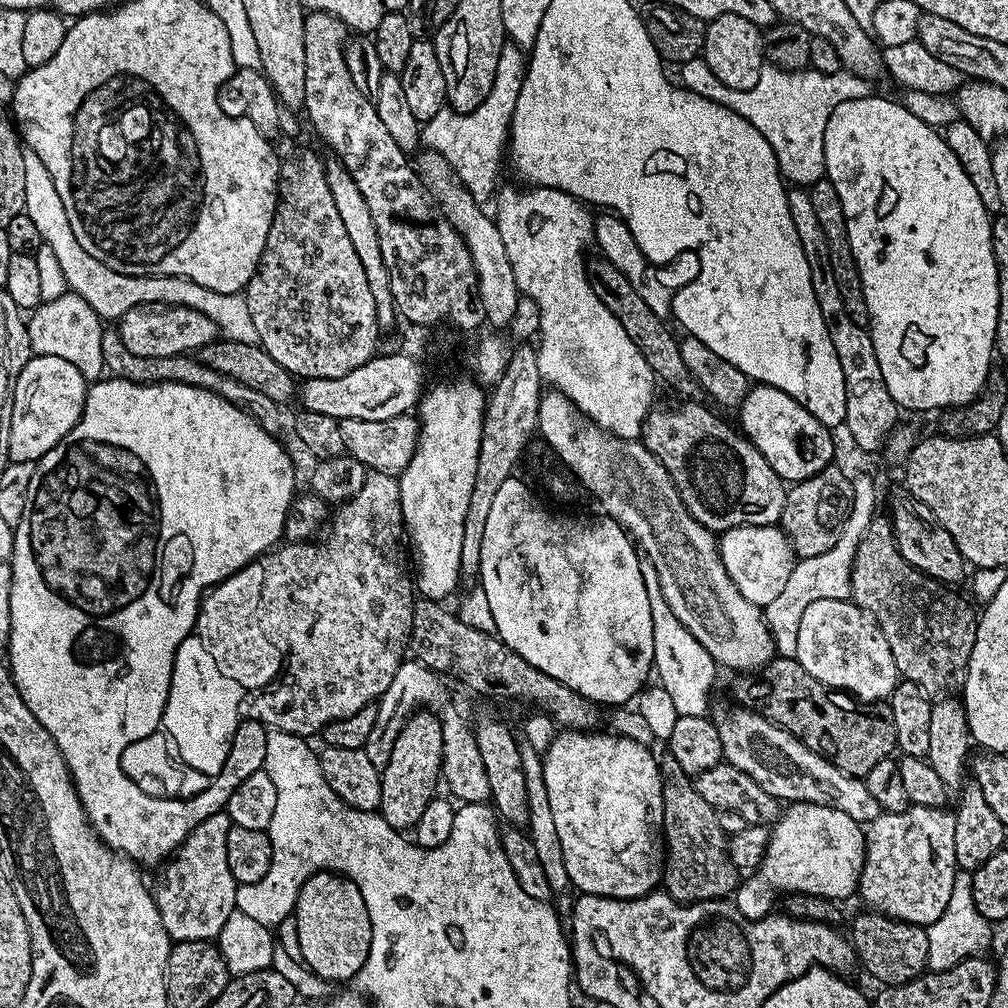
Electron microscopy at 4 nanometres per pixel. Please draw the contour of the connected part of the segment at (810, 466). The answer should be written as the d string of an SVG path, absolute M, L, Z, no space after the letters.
M757 383L749 387L746 398L740 403L738 415L743 435L747 436L750 443L763 454L766 462L770 462L770 466L780 475L781 480L785 482L805 480L833 463L832 455L836 452L836 444L832 441L833 433L825 424L818 422L818 418L810 414L810 410L806 410L798 401L790 398L790 394L769 384Z

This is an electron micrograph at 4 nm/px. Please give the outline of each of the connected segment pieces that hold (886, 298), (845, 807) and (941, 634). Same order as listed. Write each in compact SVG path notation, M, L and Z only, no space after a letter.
M875 94L842 102L834 110L834 114L830 114L830 122L826 122L824 157L826 178L832 183L834 190L838 190L838 198L842 202L846 234L866 298L866 324L872 333L874 354L878 354L878 366L886 381L886 390L890 390L890 398L894 398L901 409L913 408L916 412L928 412L931 408L962 408L972 403L973 398L984 389L988 374L994 368L994 326L998 326L998 266L994 262L992 249L993 217L986 206L982 206L982 198L978 198L978 190L974 190L970 178L966 178L962 162L954 158L954 150L946 146L943 135L922 122L922 118L914 118L914 114L910 114L903 102L899 99L887 100L886 97Z
M720 704L716 708L715 705L710 712L710 719L718 730L718 738L722 738L724 760L738 766L738 770L742 770L742 774L750 774L750 778L754 778L754 782L758 782L758 786L762 786L762 790L766 790L766 794L770 794L781 802L806 800L815 804L835 806L838 810L842 810L842 814L850 814L850 818L854 818L862 826L882 815L878 798L874 798L874 794L870 794L867 783L861 777L846 774L835 762L807 748L797 736L790 734L780 724L775 724L773 720L768 719L764 713L757 712L755 708L731 707L727 708L726 705Z
M873 515L866 534L858 542L851 599L874 614L903 679L925 690L944 688L967 669L976 641L977 609L956 590L910 566L898 550L891 519L880 515Z

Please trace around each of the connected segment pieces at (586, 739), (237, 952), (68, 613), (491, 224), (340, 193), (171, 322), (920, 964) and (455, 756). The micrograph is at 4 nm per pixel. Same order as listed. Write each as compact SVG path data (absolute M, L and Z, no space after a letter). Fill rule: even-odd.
M560 730L553 735L548 747L543 749L542 759L544 762L544 777L546 778L546 798L550 798L550 810L554 813L554 827L558 830L558 838L562 842L562 858L566 858L566 874L570 874L570 882L573 889L577 893L585 896L605 896L606 898L614 898L615 900L637 900L639 896L644 896L646 893L653 891L661 883L662 869L664 866L664 853L666 851L664 846L664 819L662 818L662 778L660 777L660 766L657 757L652 757L652 748L647 744L639 744L638 742L621 736L613 734L611 731L605 730Z
M237 908L232 911L222 930L216 939L216 945L223 954L223 960L227 964L228 971L231 975L240 975L242 973L260 972L262 969L271 967L272 971L282 974L290 986L294 986L297 997L308 1000L323 1001L329 995L329 981L318 977L305 967L300 960L295 960L283 954L276 954L276 940L264 928L263 924L258 922L252 915ZM274 954L276 957L274 957Z
M100 378L89 387L80 421L41 460L35 461L36 469L34 478L30 478L26 514L22 514L22 522L14 530L16 537L10 561L12 585L6 663L18 694L22 694L22 702L30 706L30 714L34 714L50 738L54 738L72 775L72 785L76 788L93 832L112 851L127 856L140 866L163 865L192 833L194 826L198 826L198 822L206 822L210 814L221 811L227 805L230 794L234 794L234 790L238 790L238 786L242 786L250 774L261 771L264 766L269 729L258 720L240 720L225 765L220 773L211 776L194 770L189 763L184 764L176 752L164 752L172 740L164 740L164 728L155 728L154 719L159 704L164 704L164 695L170 690L176 648L192 632L206 593L221 580L234 575L240 568L281 543L287 514L298 489L292 460L276 439L250 413L226 402L226 398L210 390L174 382L135 384L133 380Z
M451 182L451 183L452 184L444 184L440 188L440 200L438 196L439 211L442 213L442 215L444 215L444 217L448 219L449 222L453 224L453 226L455 226L456 231L460 233L460 237L466 242L466 246L470 250L470 258L474 262L474 270L476 271L476 277L478 278L478 294L482 298L482 310L484 311L485 321L487 321L489 325L492 323L493 326L496 327L493 329L496 330L507 329L509 325L511 325L512 323L512 319L514 318L514 310L516 309L516 307L518 306L518 302L522 298L522 293L520 291L520 287L518 287L514 282L514 266L510 266L510 258L506 254L506 246L502 246L502 234L498 234L498 226L496 225L495 219L493 219L493 217L489 215L489 213L487 216L487 214L484 213L482 209L480 209L483 207L481 207L481 205L476 201L476 199L473 198L472 195L470 195L467 192L467 190L464 187L462 187L459 183L456 182Z
M332 158L325 163L326 182L330 185L330 194L334 197L334 206L338 206L338 214L342 218L342 223L346 226L346 234L350 234L350 242L354 246L354 251L358 253L358 259L362 262L362 270L366 270L366 283L370 285L370 294L374 297L374 310L380 323L381 329L388 330L398 321L394 294L390 294L390 274L386 270L386 262L382 262L382 246L378 246L378 230L374 230L374 218L370 214L370 206L366 206L366 200L362 198L362 192L354 183L354 178L350 178L350 170L339 160Z
M150 302L146 306L134 306L118 321L118 331L126 350L141 358L170 358L195 353L202 346L218 339L218 329L206 314L190 310L188 306L174 306L166 302Z
M864 910L852 920L850 939L859 967L864 967L877 980L877 985L908 984L915 976L923 976L928 968L928 929L919 924L908 924L875 910Z
M415 658L405 659L400 668L394 674L394 682L384 691L376 704L376 717L374 718L374 730L370 730L370 738L364 743L364 753L374 762L374 766L383 770L388 761L388 755L392 749L394 738L402 730L408 717L419 708L427 708L435 712L440 719L443 736L444 765L441 773L445 781L449 782L453 792L463 803L487 803L491 799L489 779L486 778L486 770L482 766L482 756L478 751L478 744L471 725L466 724L459 710L453 705L452 696L436 696L440 688L436 688L436 682L441 678L436 672L420 663Z

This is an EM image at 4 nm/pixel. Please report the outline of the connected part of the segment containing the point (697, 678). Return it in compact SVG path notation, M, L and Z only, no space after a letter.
M641 555L639 569L646 585L647 598L650 603L651 624L654 626L654 660L653 667L658 674L658 684L666 690L673 701L678 716L705 716L710 708L708 696L716 680L718 665L709 651L679 622L662 594L654 562L646 555Z

